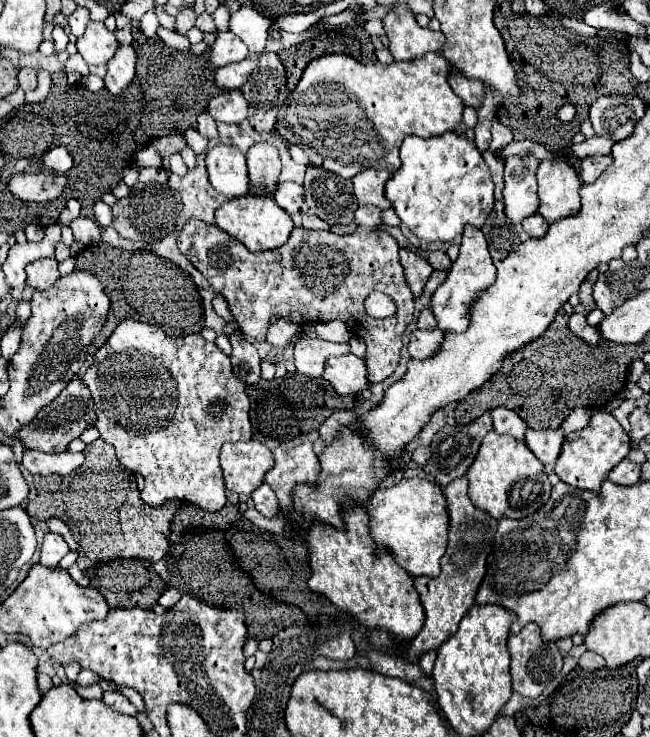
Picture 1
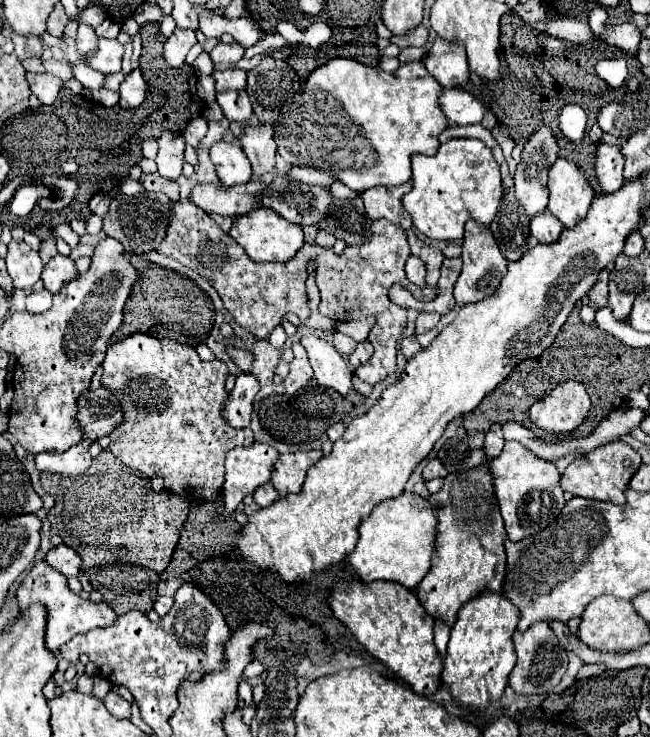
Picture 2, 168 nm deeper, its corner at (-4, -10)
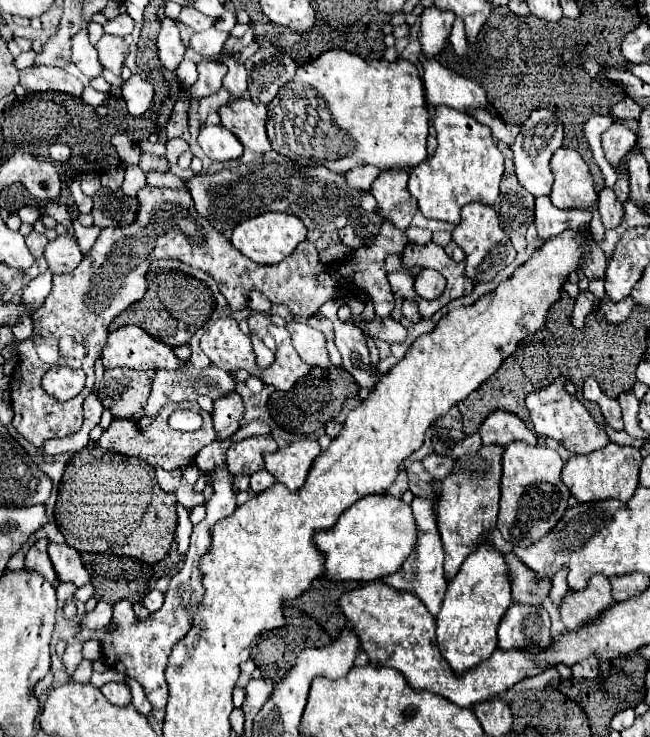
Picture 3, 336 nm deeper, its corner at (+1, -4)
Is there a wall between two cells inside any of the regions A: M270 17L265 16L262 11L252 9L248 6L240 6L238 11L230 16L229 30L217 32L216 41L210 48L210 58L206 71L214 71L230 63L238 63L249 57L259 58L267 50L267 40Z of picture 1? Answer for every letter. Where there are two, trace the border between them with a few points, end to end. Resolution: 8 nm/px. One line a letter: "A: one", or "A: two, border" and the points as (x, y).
A: two, border (228, 30), (231, 30), (243, 41), (250, 56)

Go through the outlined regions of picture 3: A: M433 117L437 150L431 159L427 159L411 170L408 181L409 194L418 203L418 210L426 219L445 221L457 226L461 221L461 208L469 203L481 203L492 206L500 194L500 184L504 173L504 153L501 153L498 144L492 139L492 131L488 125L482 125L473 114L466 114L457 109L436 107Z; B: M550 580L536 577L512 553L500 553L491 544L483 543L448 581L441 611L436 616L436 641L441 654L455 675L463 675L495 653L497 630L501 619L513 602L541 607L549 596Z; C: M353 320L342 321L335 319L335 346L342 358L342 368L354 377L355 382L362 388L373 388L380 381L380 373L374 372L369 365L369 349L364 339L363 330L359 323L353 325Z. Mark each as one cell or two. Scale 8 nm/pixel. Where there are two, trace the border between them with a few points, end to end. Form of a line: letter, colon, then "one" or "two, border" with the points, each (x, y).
A: one
B: two, border (503, 554), (502, 557), (507, 568), (507, 578), (513, 601)
C: one

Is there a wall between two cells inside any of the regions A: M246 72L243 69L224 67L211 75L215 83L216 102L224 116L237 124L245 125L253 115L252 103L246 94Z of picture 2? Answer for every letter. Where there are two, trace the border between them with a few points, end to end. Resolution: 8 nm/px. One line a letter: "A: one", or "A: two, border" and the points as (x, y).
A: two, border (244, 90), (228, 89), (217, 93)

